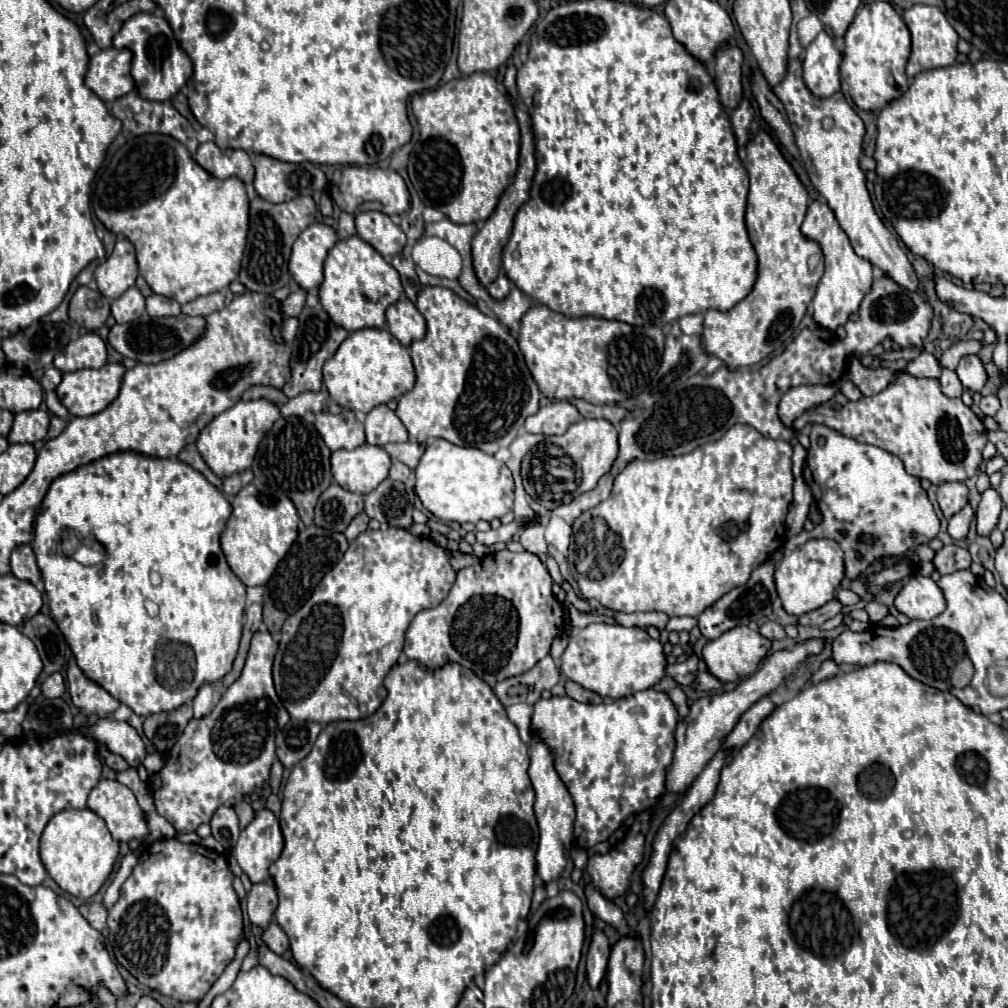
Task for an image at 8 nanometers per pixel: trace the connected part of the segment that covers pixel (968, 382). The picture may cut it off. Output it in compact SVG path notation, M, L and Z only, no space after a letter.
M965 355L965 357L959 361L955 373L957 373L957 377L961 379L963 387L965 387L967 391L971 391L971 393L981 391L983 385L987 383L985 367L983 367L983 363L981 363L981 359L979 359L977 355Z

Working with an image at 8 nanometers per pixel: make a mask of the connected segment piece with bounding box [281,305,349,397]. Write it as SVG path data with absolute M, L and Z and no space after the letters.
M303 307L301 315L299 315L299 331L293 339L291 347L291 377L289 381L283 385L283 393L287 397L295 397L303 391L319 391L323 387L323 379L321 379L321 367L327 359L331 359L335 355L335 351L339 349L339 345L347 339L347 331L339 325L335 325L327 311L323 307Z

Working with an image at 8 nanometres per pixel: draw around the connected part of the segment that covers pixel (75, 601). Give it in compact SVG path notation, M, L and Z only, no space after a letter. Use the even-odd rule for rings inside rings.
M131 451L107 455L107 457L97 459L89 465L83 465L83 467L79 467L67 475L57 477L51 483L51 487L43 499L41 513L37 515L37 521L35 521L35 539L31 545L33 545L33 553L37 557L37 565L41 569L41 577L43 577L45 587L44 593L48 599L50 613L55 623L59 625L65 641L69 643L81 671L91 681L101 685L107 693L111 693L115 699L125 703L127 707L131 707L141 717L179 709L181 705L185 705L187 701L191 701L197 695L201 685L215 683L215 681L223 679L233 667L233 659L237 655L241 629L243 629L245 585L229 569L225 555L221 551L221 545L219 545L219 535L221 535L229 515L231 515L231 505L225 499L225 495L217 487L213 487L199 471L189 467L187 463L181 463L179 459L151 459L151 457L145 457L139 453L131 453ZM65 529L72 529L82 542L97 539L105 549L105 559L97 565L87 567L87 565L81 565L79 561L75 561L73 557L59 555L57 545L61 543Z

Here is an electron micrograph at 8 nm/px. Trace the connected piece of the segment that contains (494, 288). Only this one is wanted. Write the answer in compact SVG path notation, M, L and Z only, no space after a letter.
M503 273L497 277L497 281L493 281L493 283L487 287L489 295L491 295L495 301L503 301L503 299L509 295L509 289L511 289L509 279L507 279Z

